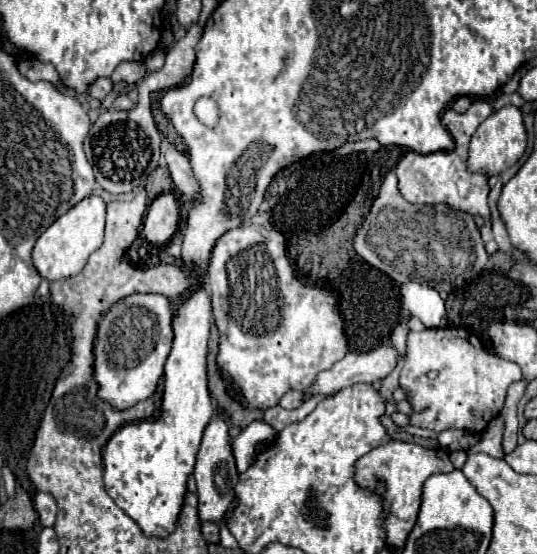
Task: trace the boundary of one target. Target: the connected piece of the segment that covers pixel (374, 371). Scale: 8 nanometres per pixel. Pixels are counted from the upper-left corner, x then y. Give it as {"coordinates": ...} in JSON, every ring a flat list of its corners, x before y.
{"coordinates":[[391,342,369,352,349,352,343,360,335,362,331,370,319,372,307,394,331,394,331,390,343,390,357,382,381,380,393,372,397,358,399,352]]}

